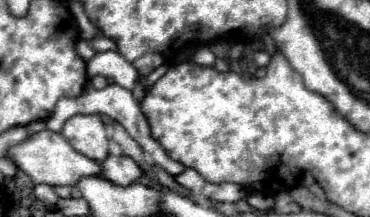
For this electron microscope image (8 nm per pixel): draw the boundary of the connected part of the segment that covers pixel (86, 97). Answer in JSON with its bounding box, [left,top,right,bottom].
[46,82,184,176]

